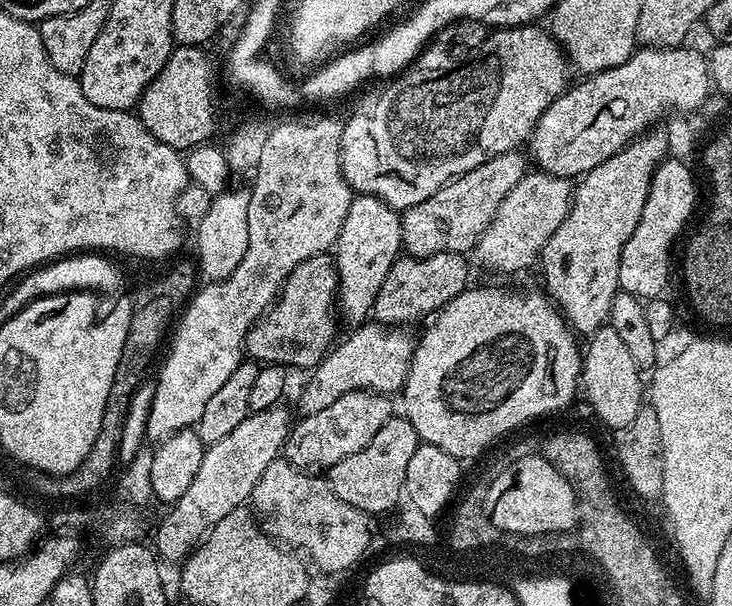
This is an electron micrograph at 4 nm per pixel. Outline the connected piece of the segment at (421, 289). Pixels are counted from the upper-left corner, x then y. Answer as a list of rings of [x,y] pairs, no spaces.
[[[438,252],[421,257],[401,255],[390,266],[382,290],[378,290],[378,298],[372,307],[375,319],[389,326],[412,326],[408,324],[439,312],[469,287],[467,259],[469,257],[463,252]]]

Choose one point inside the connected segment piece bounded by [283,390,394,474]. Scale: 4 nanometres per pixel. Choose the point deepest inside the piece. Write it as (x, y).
(321, 441)

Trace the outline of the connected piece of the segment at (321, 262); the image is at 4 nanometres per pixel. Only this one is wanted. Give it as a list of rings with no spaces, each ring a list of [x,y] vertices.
[[[328,254],[311,256],[306,258],[286,278],[286,282],[280,288],[280,295],[276,303],[252,325],[244,338],[245,353],[251,359],[264,364],[279,364],[285,369],[304,368],[311,370],[328,355],[333,347],[332,340],[332,312],[334,316],[334,305],[338,300],[338,281],[336,278],[336,265],[333,257]]]

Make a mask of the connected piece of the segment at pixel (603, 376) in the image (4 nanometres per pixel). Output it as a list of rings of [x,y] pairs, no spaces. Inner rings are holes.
[[[605,326],[591,333],[592,340],[582,352],[582,392],[588,395],[596,416],[608,428],[623,430],[634,422],[638,410],[646,400],[646,380],[642,369],[630,358],[622,337],[611,326]]]

